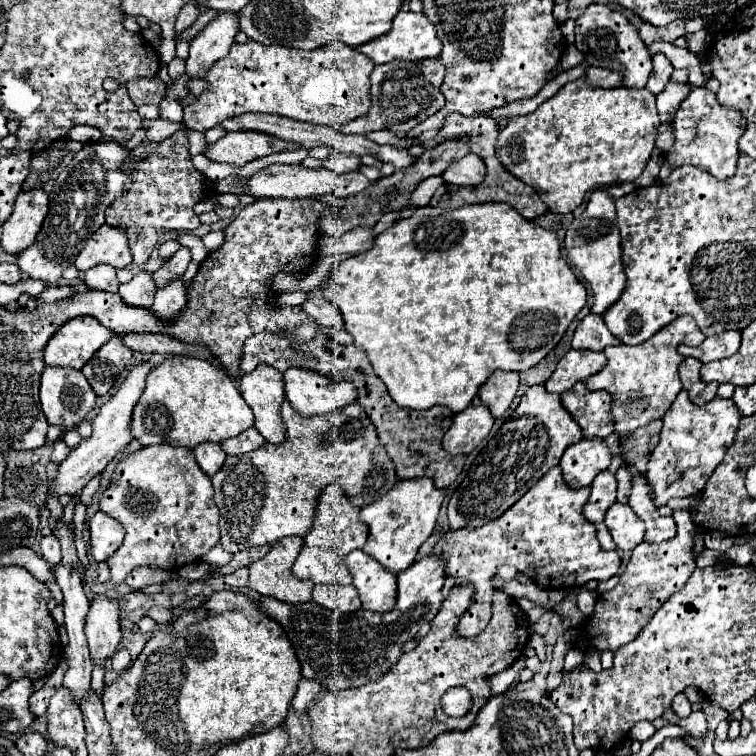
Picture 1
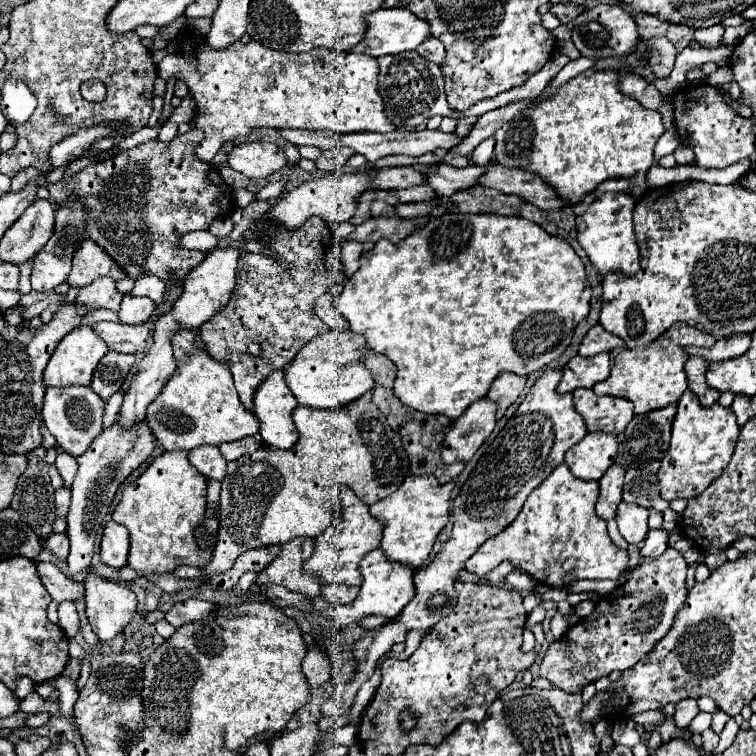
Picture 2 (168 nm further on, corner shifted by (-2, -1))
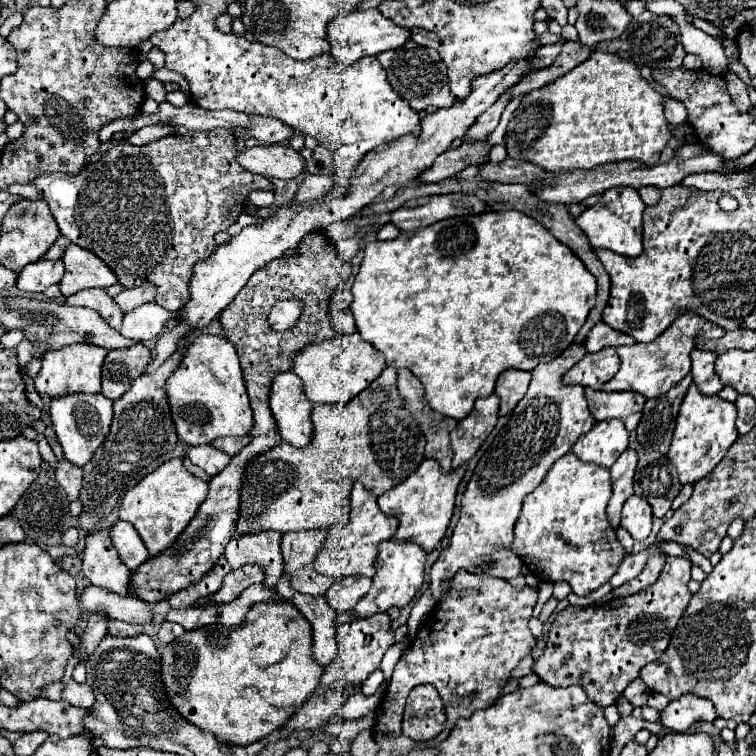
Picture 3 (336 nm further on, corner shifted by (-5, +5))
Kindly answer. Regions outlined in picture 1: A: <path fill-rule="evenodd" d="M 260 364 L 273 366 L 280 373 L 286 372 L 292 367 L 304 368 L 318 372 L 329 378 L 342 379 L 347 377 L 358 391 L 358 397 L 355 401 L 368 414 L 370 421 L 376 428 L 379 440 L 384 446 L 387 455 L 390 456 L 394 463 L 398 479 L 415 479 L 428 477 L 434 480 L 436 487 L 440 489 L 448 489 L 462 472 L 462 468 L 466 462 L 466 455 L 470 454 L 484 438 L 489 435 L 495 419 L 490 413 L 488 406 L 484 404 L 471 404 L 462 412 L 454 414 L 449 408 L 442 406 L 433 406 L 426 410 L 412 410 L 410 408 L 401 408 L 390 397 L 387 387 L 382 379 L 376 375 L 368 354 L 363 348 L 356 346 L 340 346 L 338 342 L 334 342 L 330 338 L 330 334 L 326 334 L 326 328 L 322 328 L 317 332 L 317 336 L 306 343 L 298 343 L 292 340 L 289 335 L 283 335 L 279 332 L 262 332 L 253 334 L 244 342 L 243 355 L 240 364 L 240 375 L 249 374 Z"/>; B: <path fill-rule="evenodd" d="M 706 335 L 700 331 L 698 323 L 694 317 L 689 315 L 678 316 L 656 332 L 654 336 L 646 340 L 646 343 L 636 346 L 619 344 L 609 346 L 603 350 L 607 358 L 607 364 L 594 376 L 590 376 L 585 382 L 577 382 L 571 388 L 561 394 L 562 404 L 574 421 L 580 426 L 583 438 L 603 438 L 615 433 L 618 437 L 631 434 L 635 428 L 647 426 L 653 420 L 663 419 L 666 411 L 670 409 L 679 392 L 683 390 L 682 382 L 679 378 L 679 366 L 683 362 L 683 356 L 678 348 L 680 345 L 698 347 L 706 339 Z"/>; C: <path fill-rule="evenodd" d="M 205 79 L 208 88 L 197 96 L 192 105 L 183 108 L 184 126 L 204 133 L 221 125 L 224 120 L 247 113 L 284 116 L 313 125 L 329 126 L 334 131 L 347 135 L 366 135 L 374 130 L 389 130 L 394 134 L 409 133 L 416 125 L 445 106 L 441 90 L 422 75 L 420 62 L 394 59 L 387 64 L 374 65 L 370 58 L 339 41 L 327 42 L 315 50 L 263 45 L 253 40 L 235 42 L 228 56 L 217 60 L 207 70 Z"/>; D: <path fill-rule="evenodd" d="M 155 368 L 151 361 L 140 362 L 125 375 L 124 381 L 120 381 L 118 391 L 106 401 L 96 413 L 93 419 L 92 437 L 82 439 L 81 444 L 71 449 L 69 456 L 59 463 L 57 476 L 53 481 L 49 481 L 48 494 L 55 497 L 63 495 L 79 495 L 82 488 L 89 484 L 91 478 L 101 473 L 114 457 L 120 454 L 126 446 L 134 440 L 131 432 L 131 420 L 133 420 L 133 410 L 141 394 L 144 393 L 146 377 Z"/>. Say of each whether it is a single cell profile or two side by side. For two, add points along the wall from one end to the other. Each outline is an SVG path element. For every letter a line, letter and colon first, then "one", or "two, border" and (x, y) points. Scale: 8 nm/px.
A: two, border (454, 414), (449, 427), (443, 434), (441, 446), (449, 453), (465, 455)
B: two, border (585, 382), (589, 389), (603, 389), (612, 396), (614, 432)
C: two, border (375, 65), (368, 77), (370, 82), (370, 107), (368, 113), (350, 121), (341, 131)
D: one

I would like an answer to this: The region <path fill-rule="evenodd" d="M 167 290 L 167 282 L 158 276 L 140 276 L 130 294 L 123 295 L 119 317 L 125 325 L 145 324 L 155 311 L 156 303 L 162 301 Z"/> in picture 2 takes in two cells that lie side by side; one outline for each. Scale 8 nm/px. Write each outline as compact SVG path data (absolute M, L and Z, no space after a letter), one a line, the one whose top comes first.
M140 276L135 279L135 285L129 295L135 297L148 297L152 302L162 301L167 290L167 282L160 280L158 276Z
M129 294L123 295L120 304L119 317L125 325L145 324L155 311L156 302L148 297L135 297Z

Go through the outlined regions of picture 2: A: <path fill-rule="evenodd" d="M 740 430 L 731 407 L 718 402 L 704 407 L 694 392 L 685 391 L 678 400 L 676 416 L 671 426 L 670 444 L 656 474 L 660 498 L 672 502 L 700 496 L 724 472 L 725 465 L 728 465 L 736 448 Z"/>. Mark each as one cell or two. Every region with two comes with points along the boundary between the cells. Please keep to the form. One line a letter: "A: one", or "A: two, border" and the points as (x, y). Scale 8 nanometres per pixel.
A: one

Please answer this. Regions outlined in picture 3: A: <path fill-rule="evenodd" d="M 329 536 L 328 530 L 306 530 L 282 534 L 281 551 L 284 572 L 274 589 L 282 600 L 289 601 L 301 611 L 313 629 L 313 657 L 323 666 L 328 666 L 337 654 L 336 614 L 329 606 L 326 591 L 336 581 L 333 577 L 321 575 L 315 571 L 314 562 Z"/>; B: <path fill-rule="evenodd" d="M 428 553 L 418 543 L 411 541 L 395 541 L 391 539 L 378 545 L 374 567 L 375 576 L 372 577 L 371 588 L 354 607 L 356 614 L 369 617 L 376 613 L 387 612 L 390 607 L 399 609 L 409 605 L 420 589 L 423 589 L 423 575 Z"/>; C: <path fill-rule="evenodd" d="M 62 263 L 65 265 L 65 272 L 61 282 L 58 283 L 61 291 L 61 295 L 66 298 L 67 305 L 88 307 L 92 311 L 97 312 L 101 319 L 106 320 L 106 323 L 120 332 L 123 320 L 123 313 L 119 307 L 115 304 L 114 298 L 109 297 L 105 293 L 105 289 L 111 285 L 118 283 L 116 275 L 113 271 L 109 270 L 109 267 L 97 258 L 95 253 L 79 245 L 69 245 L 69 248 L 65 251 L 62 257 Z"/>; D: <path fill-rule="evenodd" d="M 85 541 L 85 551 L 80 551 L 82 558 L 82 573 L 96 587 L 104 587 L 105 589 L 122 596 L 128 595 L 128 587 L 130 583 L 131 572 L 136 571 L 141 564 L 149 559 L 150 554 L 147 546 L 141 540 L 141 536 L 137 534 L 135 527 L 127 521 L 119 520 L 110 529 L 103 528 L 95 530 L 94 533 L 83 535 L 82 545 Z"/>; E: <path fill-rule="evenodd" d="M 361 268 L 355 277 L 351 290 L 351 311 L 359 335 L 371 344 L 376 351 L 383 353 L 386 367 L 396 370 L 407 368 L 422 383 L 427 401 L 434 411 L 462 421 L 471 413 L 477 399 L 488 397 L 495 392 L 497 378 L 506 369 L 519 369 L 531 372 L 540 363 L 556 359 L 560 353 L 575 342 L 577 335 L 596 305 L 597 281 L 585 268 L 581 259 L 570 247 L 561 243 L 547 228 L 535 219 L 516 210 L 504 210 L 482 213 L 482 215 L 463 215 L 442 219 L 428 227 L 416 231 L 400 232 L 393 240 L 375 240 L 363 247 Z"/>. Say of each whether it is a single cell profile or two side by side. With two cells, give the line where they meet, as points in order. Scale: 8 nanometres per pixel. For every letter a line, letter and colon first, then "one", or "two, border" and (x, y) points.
A: two, border (284, 572), (289, 575), (289, 584), (293, 588), (307, 594), (325, 596)
B: one
C: two, border (104, 289), (97, 287), (84, 288), (66, 298)
D: two, border (110, 529), (112, 545), (120, 560), (132, 571)
E: one

